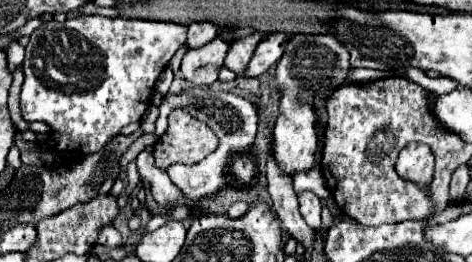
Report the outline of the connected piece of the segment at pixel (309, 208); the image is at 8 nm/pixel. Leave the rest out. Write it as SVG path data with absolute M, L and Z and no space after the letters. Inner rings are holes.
M301 192L299 194L299 210L301 210L301 216L305 218L305 222L313 228L313 230L319 230L321 228L321 200L315 192Z

